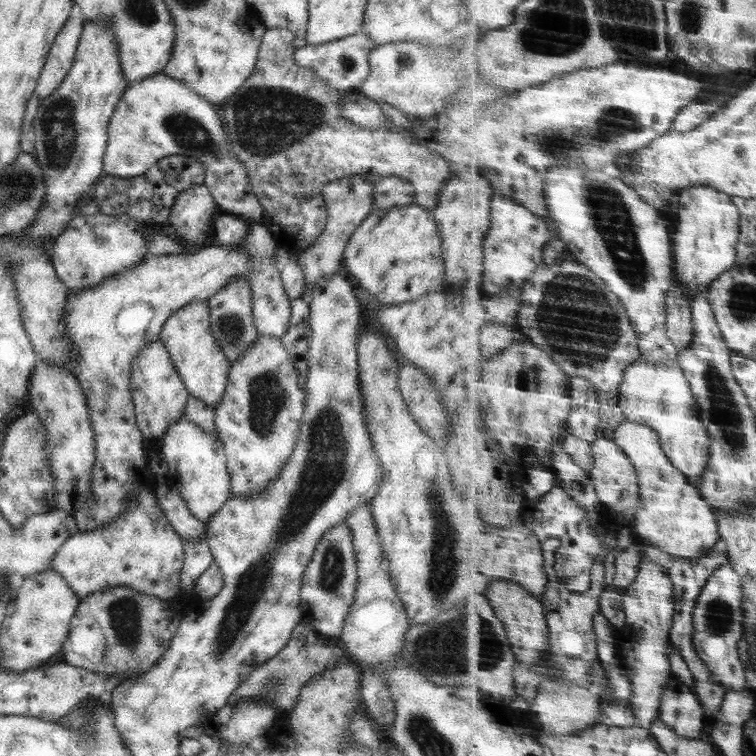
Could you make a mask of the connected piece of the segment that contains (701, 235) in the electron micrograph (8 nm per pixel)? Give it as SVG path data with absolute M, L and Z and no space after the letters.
M692 185L679 195L678 220L672 235L676 281L693 296L702 291L709 292L714 281L737 264L742 213L733 195L712 185Z

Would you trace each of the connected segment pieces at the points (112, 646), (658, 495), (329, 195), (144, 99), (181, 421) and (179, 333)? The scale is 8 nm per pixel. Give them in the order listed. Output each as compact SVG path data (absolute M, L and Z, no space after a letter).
M108 588L104 589L104 591L90 593L84 599L80 599L80 605L72 617L72 624L76 624L76 626L86 626L88 624L88 626L98 626L102 630L102 636L106 640L104 660L98 662L98 664L92 664L90 660L86 660L84 654L68 652L70 639L67 638L63 644L64 661L72 666L88 669L96 673L104 673L104 675L108 676L122 673L123 679L148 671L166 652L179 625L175 610L169 603L170 601L160 600L152 595L138 594L134 589L130 588Z
M628 419L618 427L613 440L628 453L631 462L636 466L639 483L641 484L641 505L636 514L636 523L633 526L639 538L646 544L658 547L670 555L670 558L704 558L712 554L717 545L723 544L720 521L715 508L703 497L698 486L690 482L689 477L671 462L662 445L662 435L654 427Z
M350 175L330 181L323 186L321 193L327 206L326 226L312 246L308 246L302 252L290 254L298 257L298 263L304 269L306 288L304 288L301 298L306 298L309 301L314 285L318 285L318 281L322 277L343 270L343 253L350 235L368 215L372 214L372 208L376 207L374 206L374 190L375 182L370 181L364 175Z
M164 72L146 77L137 83L129 83L124 94L119 98L114 114L110 117L108 136L103 160L104 175L118 176L122 180L134 178L152 168L160 158L176 154L194 157L206 165L206 179L203 184L208 187L218 208L236 215L244 215L254 223L263 222L262 206L252 192L246 176L246 168L238 162L232 150L232 144L226 136L221 120L220 109L195 93L186 83Z
M180 416L174 424L168 426L166 434L158 441L158 446L164 455L170 473L168 480L173 485L180 496L185 500L186 506L194 517L202 522L207 523L209 518L231 497L231 478L227 470L226 456L224 454L224 444L220 439L218 432L206 432L206 430L196 426L186 418Z
M192 301L164 322L159 342L166 348L178 376L193 398L215 407L222 401L231 364L215 342L210 324L210 307L206 301Z

